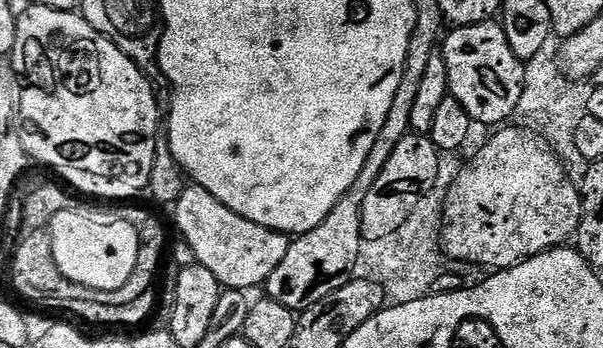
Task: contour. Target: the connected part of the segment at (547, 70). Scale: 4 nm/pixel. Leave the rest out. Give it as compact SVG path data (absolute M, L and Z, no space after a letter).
M547 48L539 52L536 56L532 56L532 60L525 63L526 75L524 76L524 84L520 92L520 100L515 108L518 112L517 116L513 118L515 125L524 127L538 135L559 158L563 163L576 164L582 162L580 152L576 152L574 147L574 128L576 124L582 119L582 115L586 109L586 95L585 89L581 90L579 83L573 78L567 78L563 74L560 67L558 67L558 60L553 49Z

